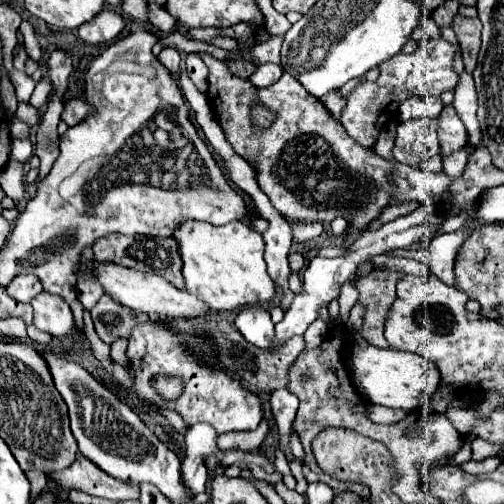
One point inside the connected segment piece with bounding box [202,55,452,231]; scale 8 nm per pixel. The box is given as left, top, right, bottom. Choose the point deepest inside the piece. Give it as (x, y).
(311, 169)

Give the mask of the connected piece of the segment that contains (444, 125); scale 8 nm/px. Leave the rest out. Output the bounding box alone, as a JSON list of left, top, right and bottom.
[438,105,468,157]

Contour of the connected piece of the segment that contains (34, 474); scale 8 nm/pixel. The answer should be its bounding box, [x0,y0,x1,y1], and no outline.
[28,471,50,497]

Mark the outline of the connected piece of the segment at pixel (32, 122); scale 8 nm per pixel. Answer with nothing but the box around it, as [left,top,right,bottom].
[15,103,40,127]

